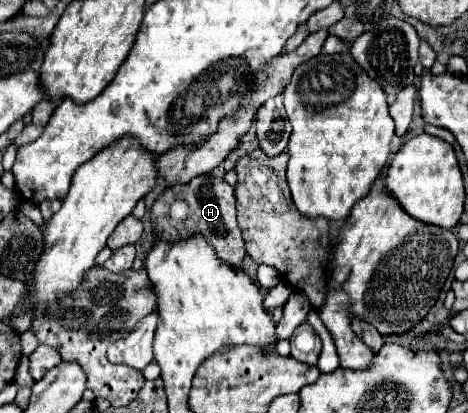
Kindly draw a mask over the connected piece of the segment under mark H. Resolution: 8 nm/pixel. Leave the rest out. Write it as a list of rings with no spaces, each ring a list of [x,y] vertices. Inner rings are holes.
[[[201,174],[187,184],[179,184],[179,186],[165,190],[153,204],[151,224],[153,224],[155,238],[167,240],[167,242],[179,242],[191,234],[203,234],[205,240],[209,242],[209,246],[215,250],[215,254],[231,268],[241,268],[243,260],[247,256],[245,242],[241,238],[241,230],[235,222],[235,190],[223,178],[215,178],[211,174]],[[213,180],[215,180],[215,186],[213,186]],[[175,200],[181,200],[189,206],[189,212],[181,224],[173,224],[169,220],[169,206]]]

